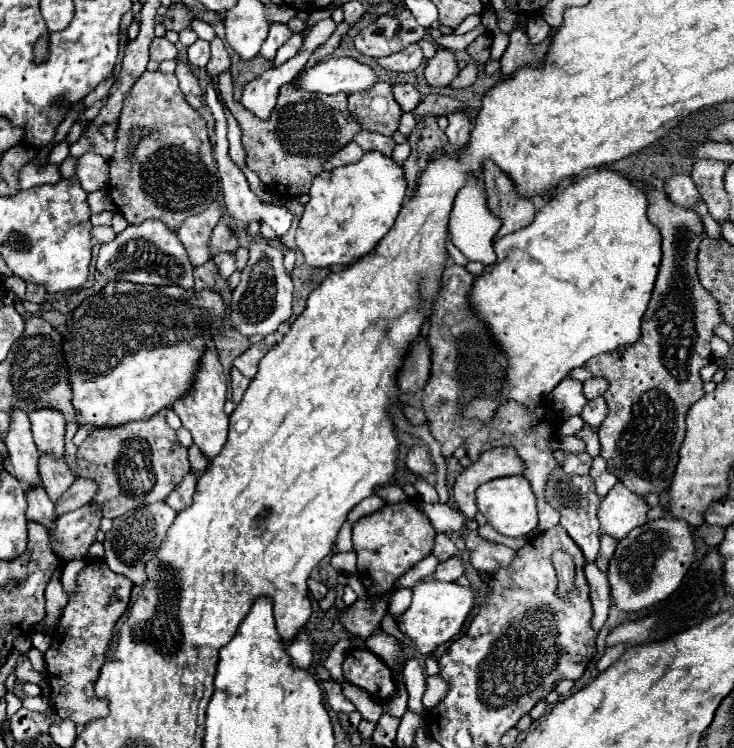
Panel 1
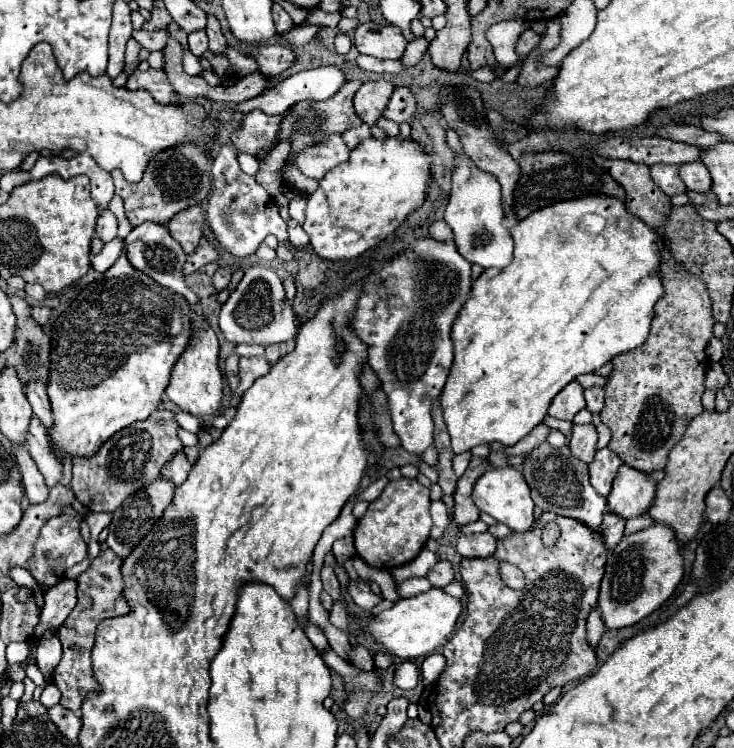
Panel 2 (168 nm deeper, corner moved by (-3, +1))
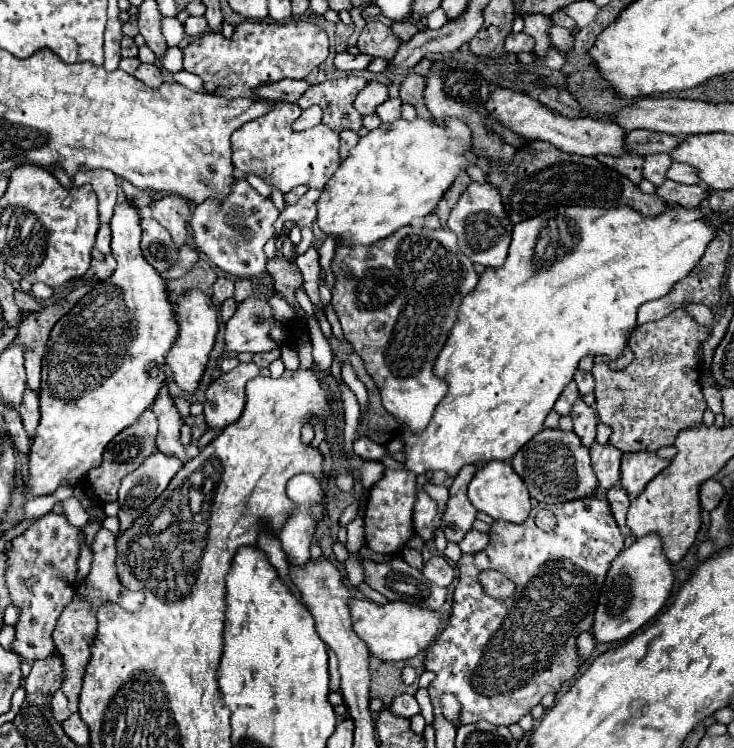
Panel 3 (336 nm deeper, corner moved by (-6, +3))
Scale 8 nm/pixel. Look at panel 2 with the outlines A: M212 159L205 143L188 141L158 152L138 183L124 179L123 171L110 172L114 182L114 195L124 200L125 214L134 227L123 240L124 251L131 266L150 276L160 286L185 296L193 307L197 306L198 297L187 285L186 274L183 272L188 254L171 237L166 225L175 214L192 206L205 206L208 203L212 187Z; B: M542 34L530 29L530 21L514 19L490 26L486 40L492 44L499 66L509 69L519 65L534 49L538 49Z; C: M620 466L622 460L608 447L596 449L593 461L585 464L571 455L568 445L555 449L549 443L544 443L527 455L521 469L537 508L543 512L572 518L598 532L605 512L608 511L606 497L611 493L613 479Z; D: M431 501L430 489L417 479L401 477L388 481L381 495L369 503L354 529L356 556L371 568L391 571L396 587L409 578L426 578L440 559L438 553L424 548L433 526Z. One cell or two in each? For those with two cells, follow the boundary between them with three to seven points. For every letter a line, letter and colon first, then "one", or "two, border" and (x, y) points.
A: two, border (165, 225), (148, 220), (133, 226)
B: two, border (530, 29), (527, 29), (515, 44), (515, 51), (521, 59)
C: two, border (588, 464), (587, 470), (590, 484), (605, 497)
D: two, border (423, 546), (414, 558), (406, 563), (402, 563), (392, 572)

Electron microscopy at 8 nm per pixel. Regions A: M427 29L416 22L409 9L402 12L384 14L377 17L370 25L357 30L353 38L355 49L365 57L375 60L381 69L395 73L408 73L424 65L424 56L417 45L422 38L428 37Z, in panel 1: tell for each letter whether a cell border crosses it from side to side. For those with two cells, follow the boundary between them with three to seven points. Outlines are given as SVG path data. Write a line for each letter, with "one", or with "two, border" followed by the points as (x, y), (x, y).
A: two, border (416, 44), (414, 42), (408, 44), (398, 52), (375, 60)

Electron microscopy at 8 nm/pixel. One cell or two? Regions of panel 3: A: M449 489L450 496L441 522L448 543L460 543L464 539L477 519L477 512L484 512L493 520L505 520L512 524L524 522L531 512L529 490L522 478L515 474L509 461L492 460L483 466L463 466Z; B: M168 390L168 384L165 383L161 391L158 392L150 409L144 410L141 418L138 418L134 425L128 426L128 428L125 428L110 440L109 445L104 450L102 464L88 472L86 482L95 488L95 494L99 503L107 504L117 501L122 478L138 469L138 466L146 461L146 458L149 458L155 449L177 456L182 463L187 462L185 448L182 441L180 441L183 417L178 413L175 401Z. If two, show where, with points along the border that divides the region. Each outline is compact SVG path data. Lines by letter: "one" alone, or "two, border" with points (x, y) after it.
A: two, border (478, 466), (466, 489), (467, 499), (477, 511)
B: two, border (148, 409), (155, 415), (157, 420), (157, 431), (155, 433), (155, 445), (157, 448)

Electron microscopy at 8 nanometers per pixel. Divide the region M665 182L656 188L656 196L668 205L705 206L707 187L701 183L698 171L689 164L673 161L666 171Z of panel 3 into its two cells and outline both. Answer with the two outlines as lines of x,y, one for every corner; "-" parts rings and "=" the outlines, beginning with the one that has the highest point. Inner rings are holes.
673,161
666,171
666,178
679,184
694,185
701,183
698,171
689,164
=
667,179
663,184
657,186
655,195
670,206
696,207
705,206
707,191
707,187
702,183
687,185

